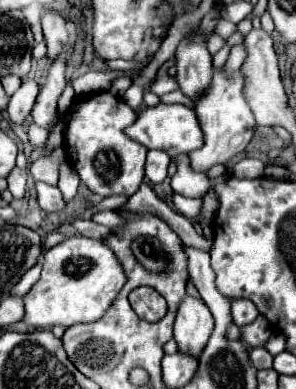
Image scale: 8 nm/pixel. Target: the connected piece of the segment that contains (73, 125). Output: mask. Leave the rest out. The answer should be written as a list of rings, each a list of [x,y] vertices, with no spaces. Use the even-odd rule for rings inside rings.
[[[96,92],[76,100],[74,112],[66,126],[66,144],[82,184],[92,194],[102,198],[124,194],[130,198],[140,188],[148,150],[124,134],[124,128],[134,120],[136,112],[122,98],[114,98],[110,92]]]

